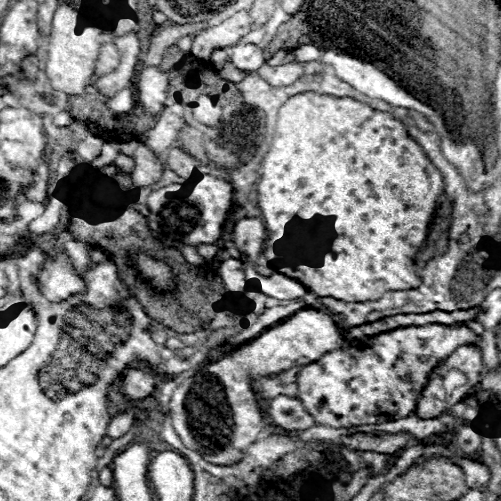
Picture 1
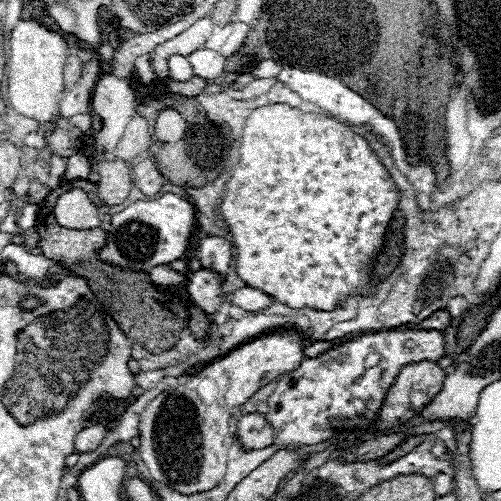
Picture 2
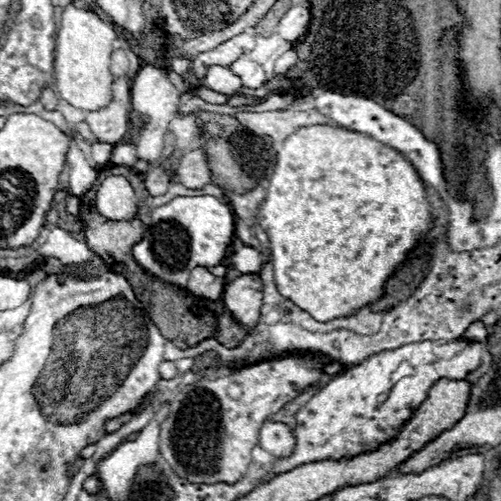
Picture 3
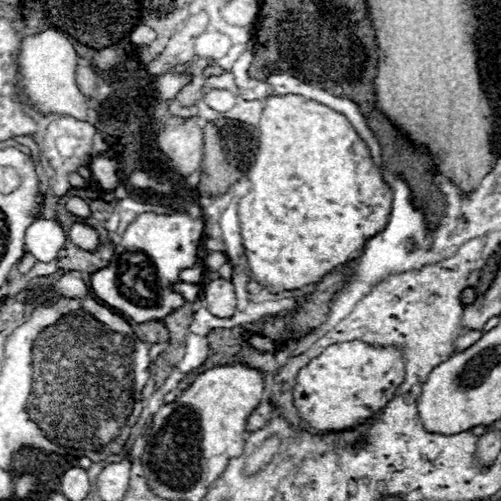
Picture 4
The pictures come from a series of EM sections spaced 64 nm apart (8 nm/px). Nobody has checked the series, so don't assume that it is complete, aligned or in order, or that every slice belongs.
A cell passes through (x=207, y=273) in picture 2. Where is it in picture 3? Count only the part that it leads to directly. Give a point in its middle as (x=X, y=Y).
(x=243, y=296)

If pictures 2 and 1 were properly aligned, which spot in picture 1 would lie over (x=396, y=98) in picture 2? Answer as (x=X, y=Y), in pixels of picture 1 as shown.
(x=434, y=89)

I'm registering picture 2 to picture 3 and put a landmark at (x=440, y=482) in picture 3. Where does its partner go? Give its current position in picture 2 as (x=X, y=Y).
(x=412, y=462)

